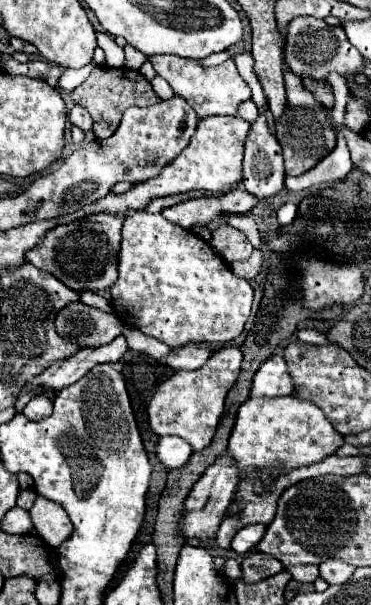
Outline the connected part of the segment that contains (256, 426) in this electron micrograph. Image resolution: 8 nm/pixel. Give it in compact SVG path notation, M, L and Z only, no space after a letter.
M280 397L280 399L246 399L244 405L240 405L236 423L230 435L228 443L228 453L236 463L238 469L238 481L254 475L252 487L254 493L260 495L266 487L274 483L278 475L286 475L296 467L306 467L312 463L318 463L330 455L334 455L340 447L344 445L344 437L330 425L330 421L324 417L324 413L308 399L298 399L298 397Z

